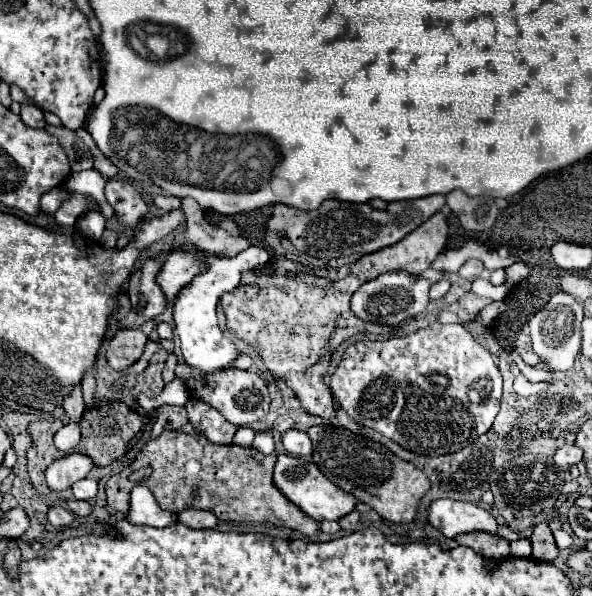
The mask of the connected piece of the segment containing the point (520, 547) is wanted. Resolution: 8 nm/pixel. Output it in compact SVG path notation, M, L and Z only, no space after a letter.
M519 538L511 544L511 554L513 556L529 556L531 554L531 542L527 538Z

